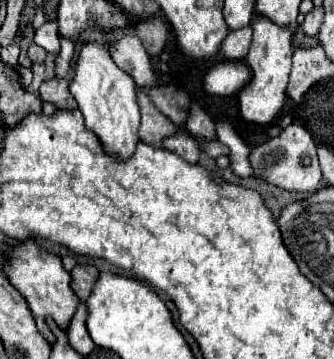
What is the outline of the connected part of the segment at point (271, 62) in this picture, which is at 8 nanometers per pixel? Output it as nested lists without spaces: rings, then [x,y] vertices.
[[[253,18],[253,42],[249,54],[245,56],[245,64],[251,68],[251,80],[237,92],[237,102],[241,116],[247,122],[255,124],[271,124],[279,110],[285,104],[285,90],[291,72],[291,54],[293,54],[293,28],[279,28],[267,18]]]

